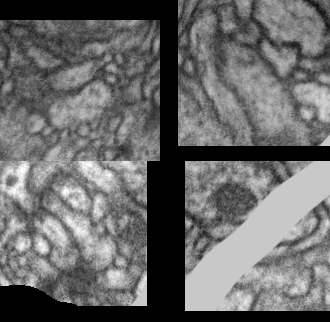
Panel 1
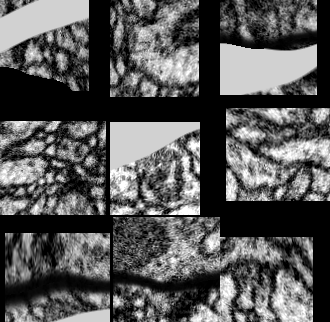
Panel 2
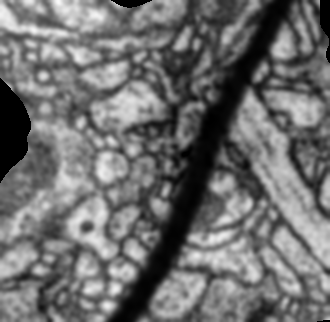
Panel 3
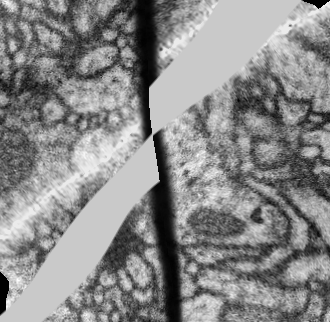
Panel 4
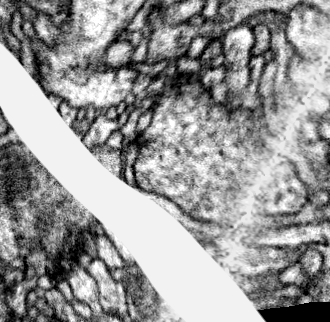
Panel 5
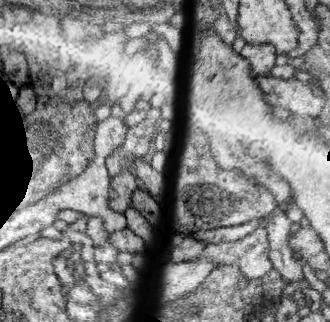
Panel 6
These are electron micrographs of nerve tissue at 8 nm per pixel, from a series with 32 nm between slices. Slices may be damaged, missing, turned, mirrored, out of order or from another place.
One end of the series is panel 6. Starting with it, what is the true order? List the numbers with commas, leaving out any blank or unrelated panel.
6, 3, 1, 4, 2, 5

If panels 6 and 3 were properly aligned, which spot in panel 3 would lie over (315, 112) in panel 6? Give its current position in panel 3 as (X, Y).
(311, 124)

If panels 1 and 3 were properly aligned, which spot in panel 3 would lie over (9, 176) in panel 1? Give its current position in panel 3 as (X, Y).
(85, 222)

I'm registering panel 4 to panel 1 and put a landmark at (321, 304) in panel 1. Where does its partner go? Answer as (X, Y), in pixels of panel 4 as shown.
(320, 321)

